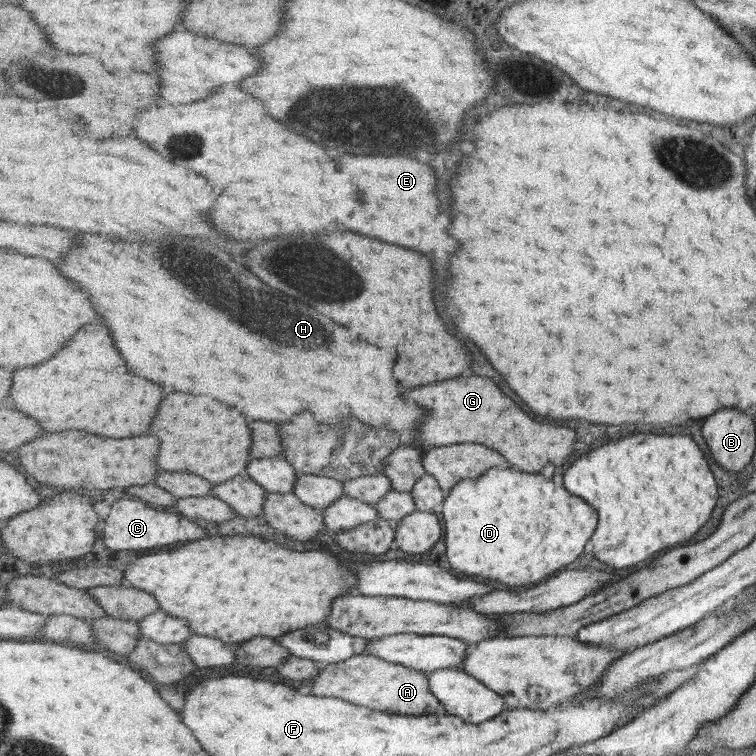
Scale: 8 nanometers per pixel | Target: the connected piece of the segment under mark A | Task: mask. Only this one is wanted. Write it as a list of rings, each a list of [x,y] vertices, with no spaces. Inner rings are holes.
[[[359,654],[343,662],[325,665],[312,682],[310,694],[337,697],[376,711],[423,716],[435,714],[437,708],[441,706],[439,697],[431,691],[428,673],[401,664],[393,664],[377,655]]]

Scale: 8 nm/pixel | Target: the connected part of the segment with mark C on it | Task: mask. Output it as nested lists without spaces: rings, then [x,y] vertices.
[[[121,499],[119,504],[113,506],[113,512],[108,515],[104,525],[103,540],[106,548],[111,550],[149,550],[149,548],[157,548],[157,546],[171,546],[175,542],[187,542],[187,540],[197,540],[199,538],[205,538],[205,536],[213,536],[213,533],[205,532],[208,528],[203,528],[199,523],[189,517],[185,517],[180,513],[167,513],[154,510],[147,506],[147,502],[139,499]]]

